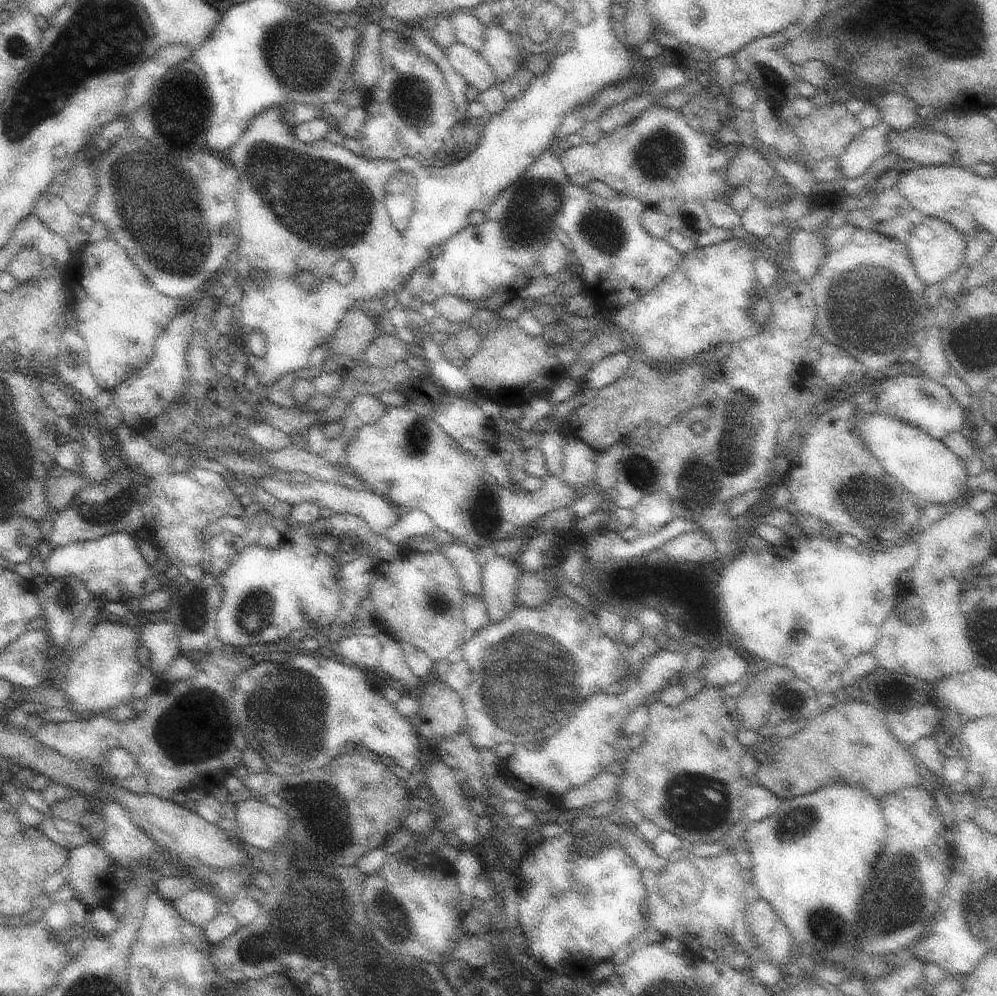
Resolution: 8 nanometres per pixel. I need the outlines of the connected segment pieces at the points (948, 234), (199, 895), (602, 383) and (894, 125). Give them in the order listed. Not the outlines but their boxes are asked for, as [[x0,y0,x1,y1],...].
[[907,218,969,286],[171,890,219,928],[581,350,631,390],[873,94,915,132]]

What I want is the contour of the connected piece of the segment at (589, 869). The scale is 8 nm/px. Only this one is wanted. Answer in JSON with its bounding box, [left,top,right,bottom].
[513,818,651,980]

